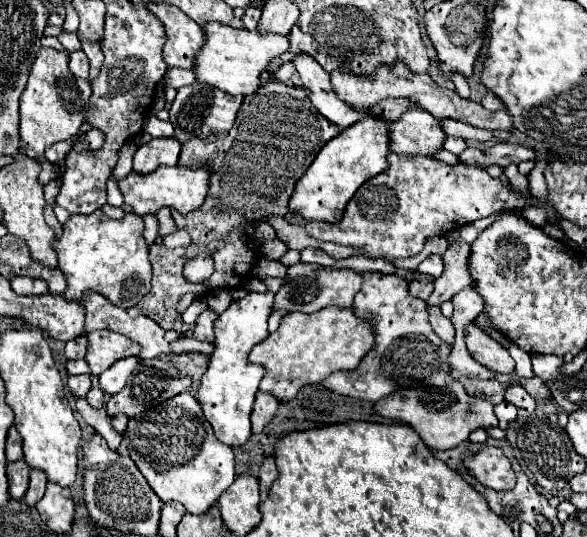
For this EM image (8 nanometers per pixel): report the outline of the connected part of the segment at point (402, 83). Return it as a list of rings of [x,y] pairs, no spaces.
[[[396,65],[394,71],[388,71],[386,67],[382,67],[380,71],[376,71],[374,75],[368,75],[368,77],[344,73],[344,71],[332,71],[330,79],[332,79],[332,87],[334,87],[336,97],[340,97],[340,101],[344,101],[346,105],[352,105],[352,109],[356,109],[362,115],[366,115],[368,109],[372,109],[372,105],[376,105],[376,103],[380,103],[380,101],[384,101],[388,97],[408,97],[408,99],[416,101],[418,105],[422,105],[426,111],[430,111],[436,119],[452,117],[452,119],[458,119],[458,121],[464,121],[464,123],[470,123],[474,127],[488,129],[488,131],[496,131],[496,129],[514,131],[510,113],[506,113],[506,111],[488,111],[480,103],[464,99],[464,97],[460,97],[456,91],[452,91],[448,87],[440,87],[426,73],[418,73],[418,75],[412,73],[410,75],[410,71],[404,65]]]

